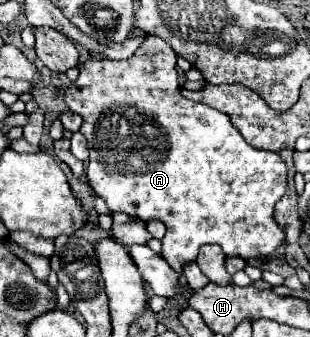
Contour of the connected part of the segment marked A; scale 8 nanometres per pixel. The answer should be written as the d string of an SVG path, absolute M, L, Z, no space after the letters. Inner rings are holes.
M146 35L144 45L132 57L124 61L92 58L80 63L78 69L80 75L74 83L70 83L64 99L72 111L84 117L80 131L90 143L90 163L86 169L88 183L112 211L122 211L142 221L160 219L166 225L166 235L162 239L162 257L174 271L180 273L182 291L186 291L182 265L194 261L202 245L216 243L226 255L242 255L244 259L254 259L260 255L270 255L284 243L284 231L278 227L272 213L276 201L286 191L286 163L276 153L260 151L248 145L244 137L240 137L232 127L228 115L224 115L222 111L180 95L176 53L164 39ZM100 105L138 107L142 113L150 113L156 125L166 131L100 131Z

